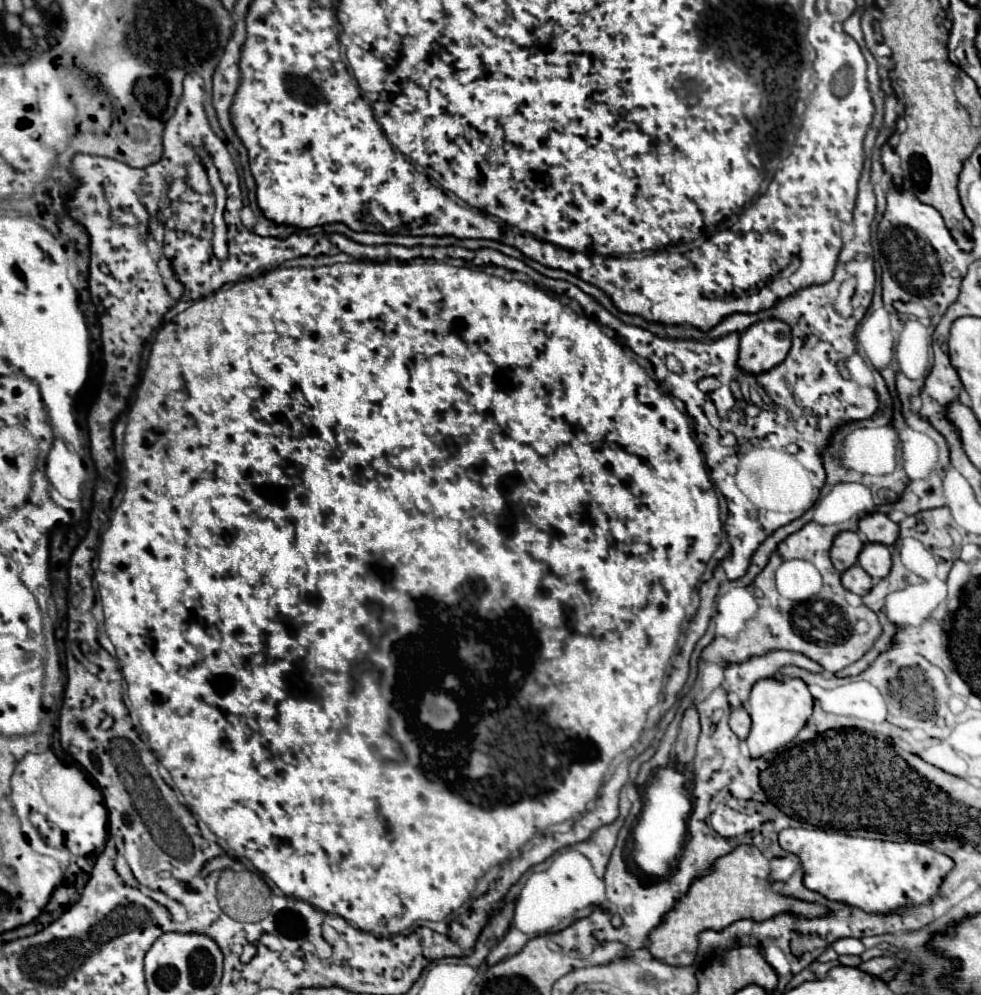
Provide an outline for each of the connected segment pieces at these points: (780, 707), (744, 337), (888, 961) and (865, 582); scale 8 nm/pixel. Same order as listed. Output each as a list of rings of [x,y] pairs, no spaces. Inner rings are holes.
[[[777,677],[759,679],[753,685],[751,697],[747,703],[747,711],[751,715],[753,725],[751,725],[751,733],[745,743],[747,743],[751,757],[759,757],[767,751],[781,749],[785,743],[789,743],[809,719],[813,705],[815,705],[815,699],[809,693],[809,687],[805,685],[805,681],[799,677],[787,679],[787,681],[781,681]]]
[[[777,319],[761,321],[741,333],[739,369],[747,375],[761,375],[777,367],[789,353],[791,331],[787,323]]]
[[[877,957],[877,959],[871,959],[865,961],[865,963],[861,963],[859,969],[865,971],[865,973],[869,973],[869,975],[881,977],[887,969],[891,969],[891,967],[895,967],[895,965],[899,965],[897,959],[891,959],[891,957]]]
[[[853,565],[847,571],[843,571],[841,583],[847,591],[853,591],[855,595],[865,595],[873,587],[873,579],[859,565]]]

